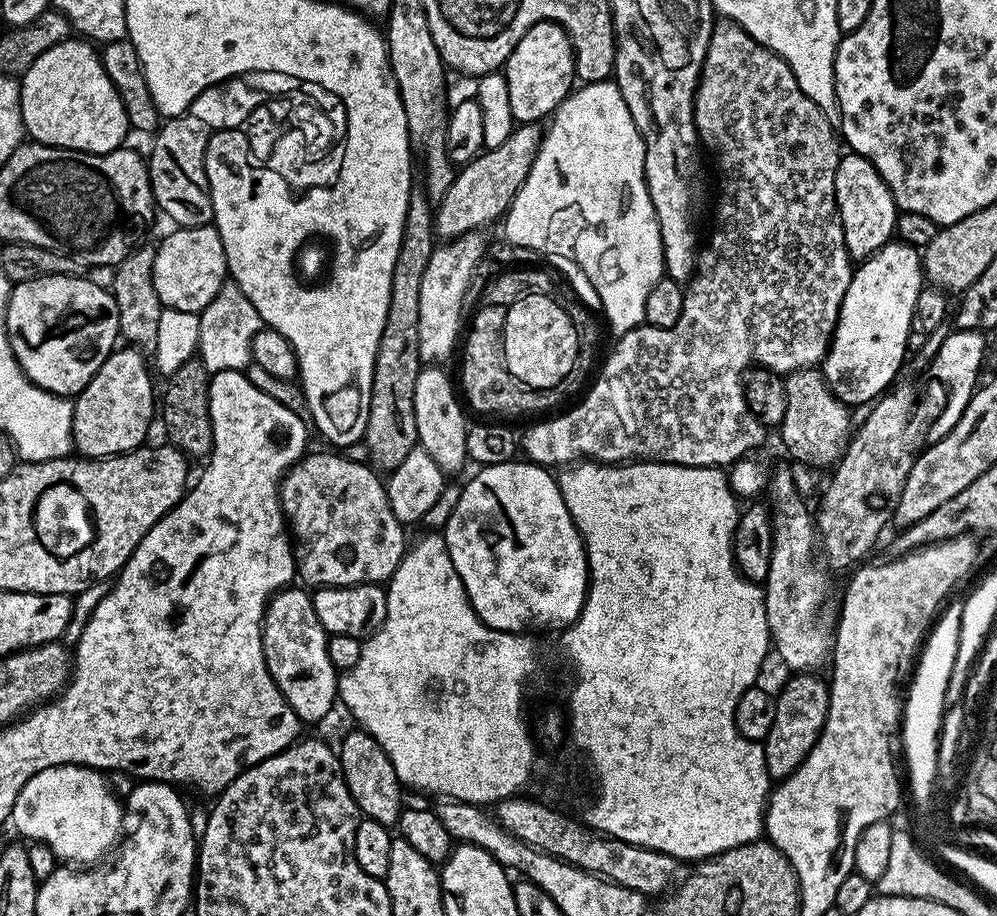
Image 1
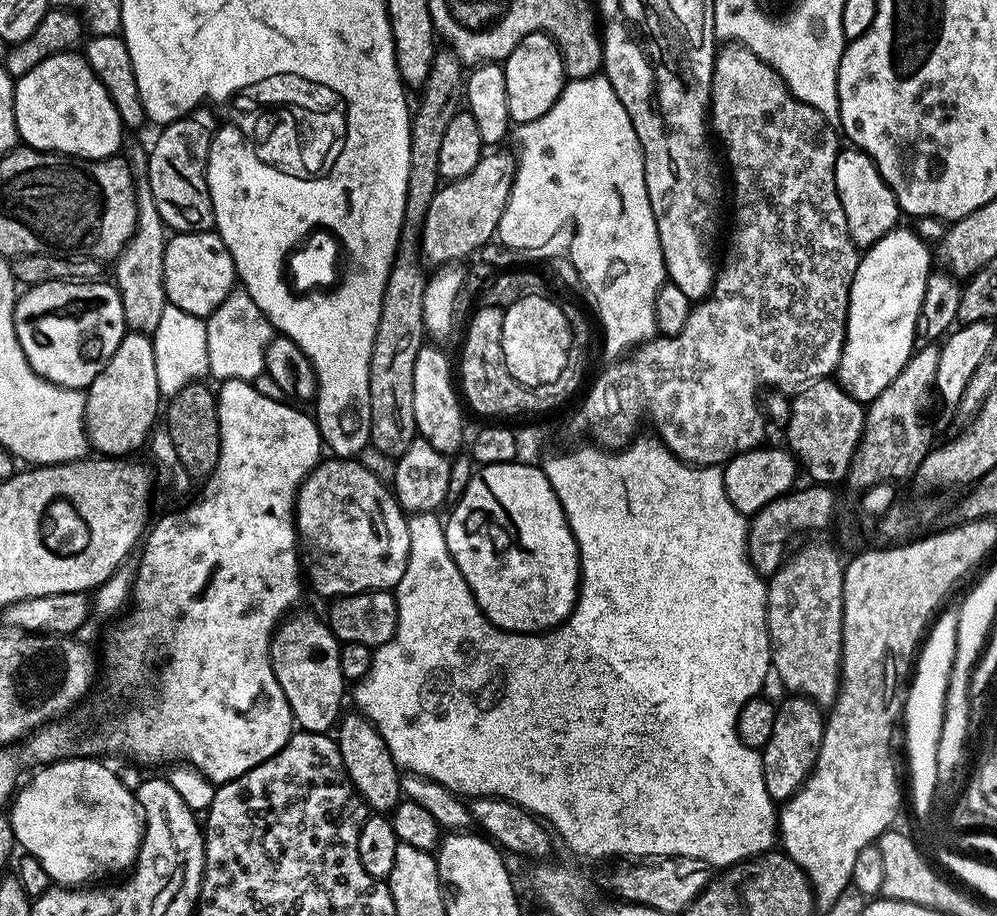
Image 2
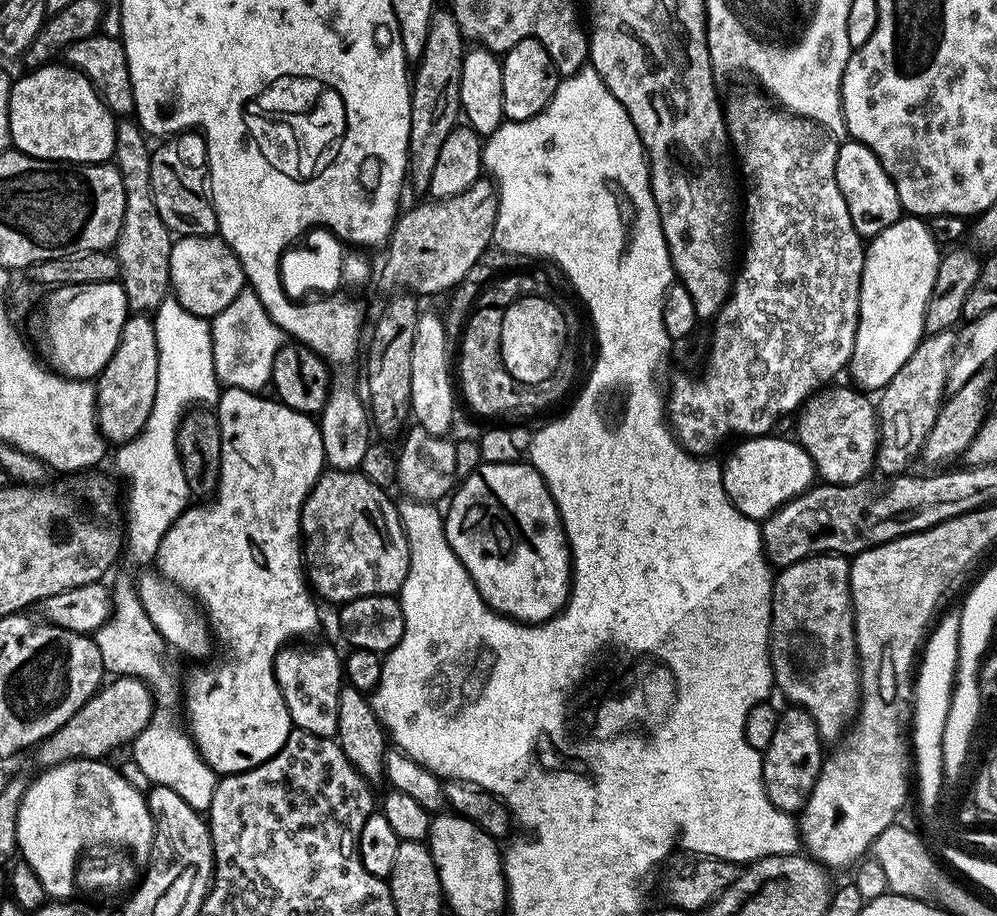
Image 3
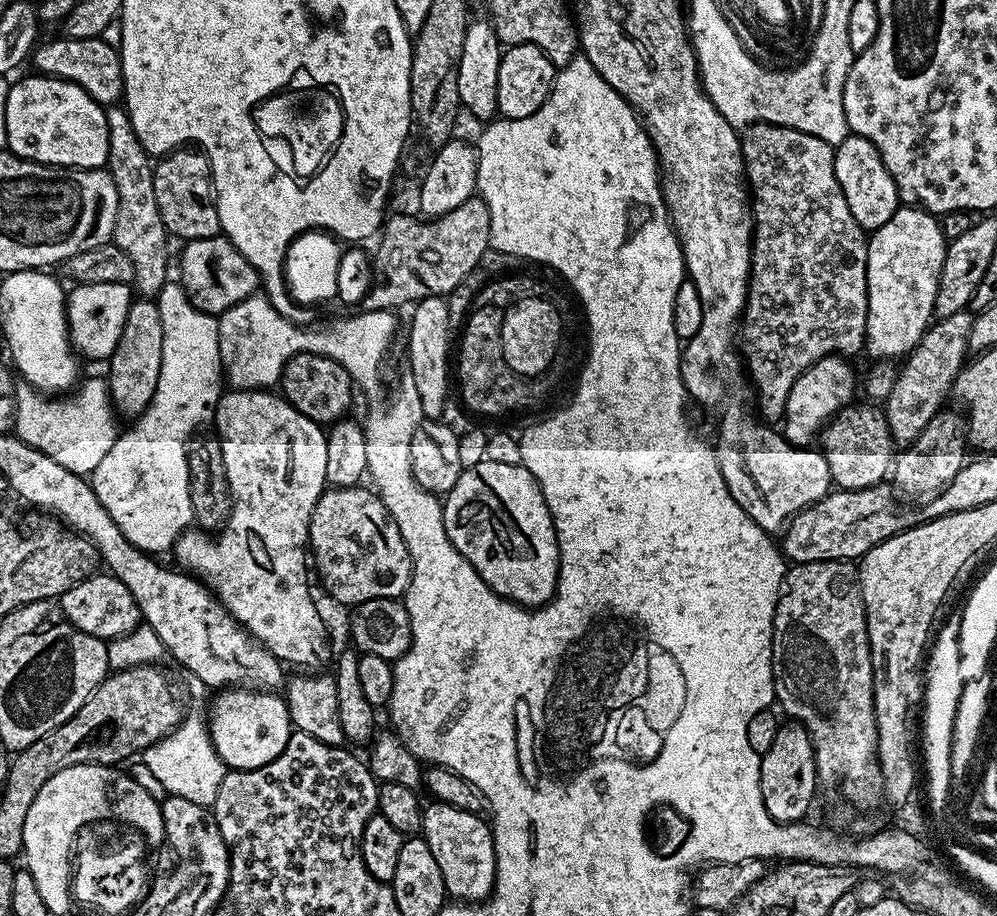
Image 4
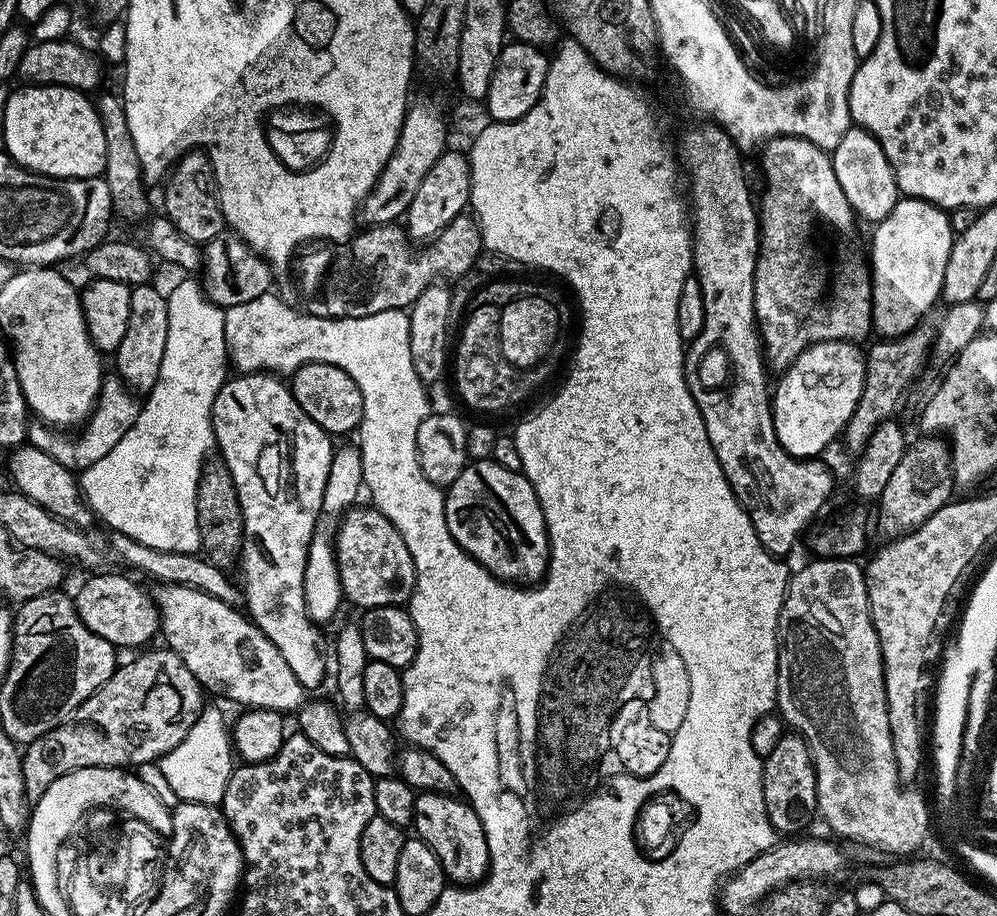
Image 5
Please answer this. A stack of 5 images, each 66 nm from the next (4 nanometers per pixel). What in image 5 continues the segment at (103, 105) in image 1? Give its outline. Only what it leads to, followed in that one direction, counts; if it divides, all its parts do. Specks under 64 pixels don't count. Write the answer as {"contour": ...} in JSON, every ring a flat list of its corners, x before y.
{"contour":[[33,84,31,86,20,86,17,92,13,91,6,102,6,122,2,125,4,132,3,151,11,156,17,164,23,168,30,169,31,172,37,172,43,176,53,176,56,180,90,180,99,177,104,170,104,159,106,158,106,138,102,134,102,122,96,113,95,103,85,93,76,88,67,88,57,84]]}

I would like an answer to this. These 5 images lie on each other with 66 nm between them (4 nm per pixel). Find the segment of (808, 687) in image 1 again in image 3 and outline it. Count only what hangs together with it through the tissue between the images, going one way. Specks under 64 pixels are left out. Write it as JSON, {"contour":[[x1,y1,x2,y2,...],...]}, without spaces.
{"contour":[[795,706,785,707,778,718,778,730,774,730,774,738,770,746,764,749,762,755,762,782,766,790,766,798,778,810,796,814,804,807,814,790,814,782,824,763,825,753,820,753,822,741,818,734,818,726,806,710]]}

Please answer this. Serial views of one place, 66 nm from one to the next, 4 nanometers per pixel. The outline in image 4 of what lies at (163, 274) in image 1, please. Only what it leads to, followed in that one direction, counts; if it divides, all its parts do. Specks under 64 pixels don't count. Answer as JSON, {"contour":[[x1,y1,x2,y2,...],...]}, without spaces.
{"contour":[[221,234,210,238,198,238,187,241,180,252,179,283,184,285,184,292,190,302,198,310,208,312,211,316,219,317,220,313,230,310,238,302,257,295,261,287,260,276,242,258,242,254]]}

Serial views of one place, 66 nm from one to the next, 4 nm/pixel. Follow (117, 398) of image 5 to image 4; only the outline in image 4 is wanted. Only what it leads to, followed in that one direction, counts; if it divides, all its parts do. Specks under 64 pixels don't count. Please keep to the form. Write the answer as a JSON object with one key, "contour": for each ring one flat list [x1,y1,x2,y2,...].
{"contour":[[103,375,92,376,83,384,84,381,71,393,72,400,64,400,68,398,49,398,31,384,21,383,15,389,14,435,26,446,34,446,34,450,42,450,42,454,66,466,66,470,88,478,114,446,118,413,112,407,112,395]]}

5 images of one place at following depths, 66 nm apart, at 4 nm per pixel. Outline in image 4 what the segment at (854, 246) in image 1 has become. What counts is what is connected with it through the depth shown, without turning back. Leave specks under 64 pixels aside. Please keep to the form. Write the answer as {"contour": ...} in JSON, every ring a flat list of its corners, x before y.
{"contour":[[850,134,835,145,834,151,834,174,846,198,846,206,850,206,850,214,854,214,854,222,858,222,858,226,868,234,886,226,896,209,901,207,902,201,896,192,894,178,890,178,878,150,866,138]]}

